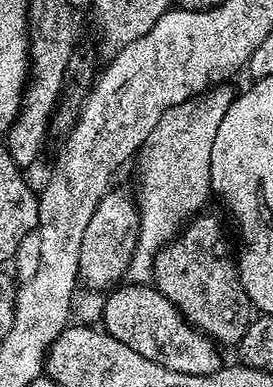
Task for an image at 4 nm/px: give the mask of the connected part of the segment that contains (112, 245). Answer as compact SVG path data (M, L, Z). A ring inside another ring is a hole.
M110 188L99 207L95 207L95 215L91 215L91 223L87 223L87 231L83 235L83 247L79 247L79 277L93 291L105 291L116 286L128 274L133 252L137 250L141 212L137 210L134 194L117 188Z

